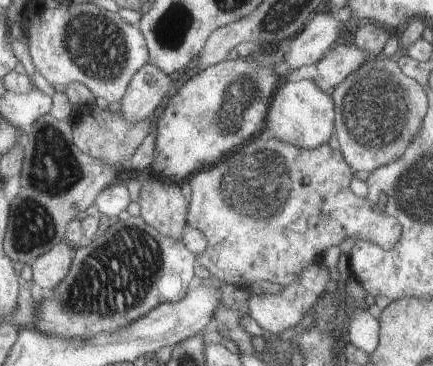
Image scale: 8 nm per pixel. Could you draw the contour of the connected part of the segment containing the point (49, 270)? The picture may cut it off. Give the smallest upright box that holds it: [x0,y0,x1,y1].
[30,240,71,293]

